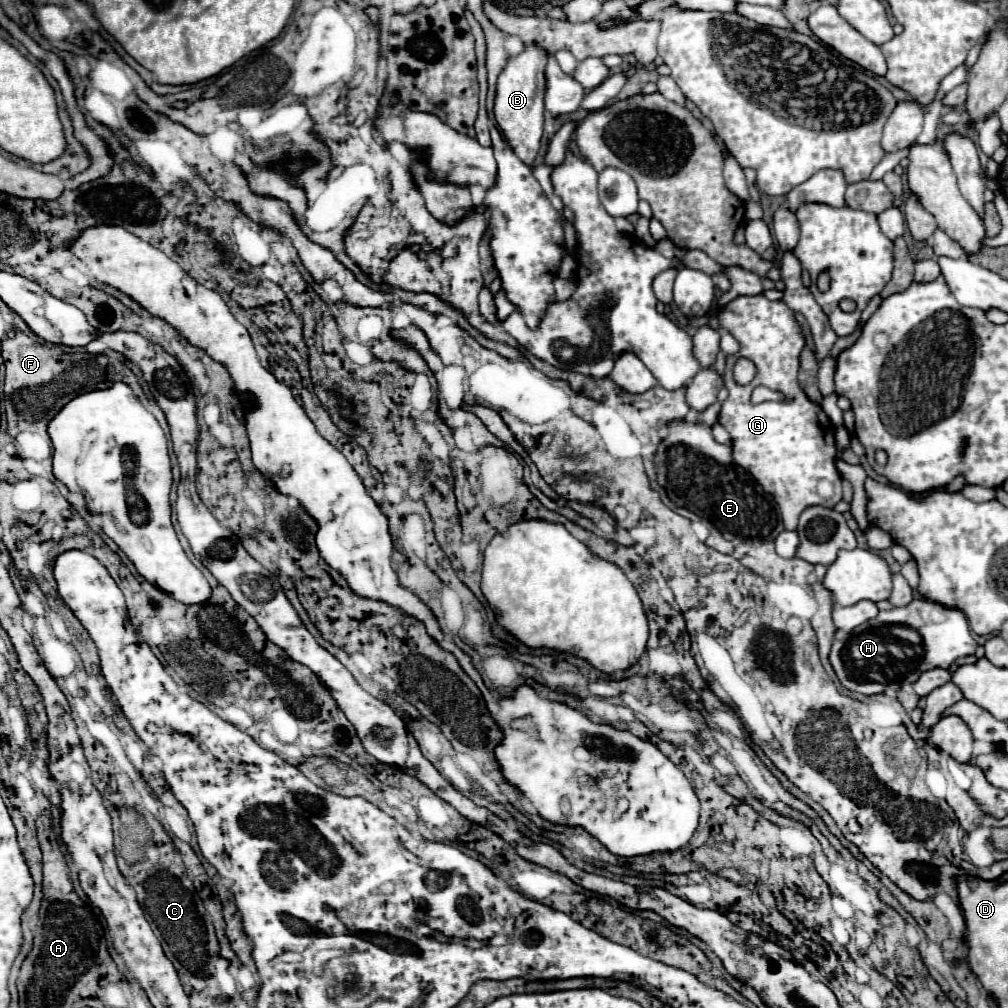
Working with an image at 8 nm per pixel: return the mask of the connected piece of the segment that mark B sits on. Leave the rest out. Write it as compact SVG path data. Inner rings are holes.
M528 44L520 54L510 58L508 66L498 76L496 84L496 104L494 104L496 124L502 130L510 148L516 152L516 156L528 166L534 162L540 150L540 138L544 126L546 64L548 64L548 52L538 44Z

